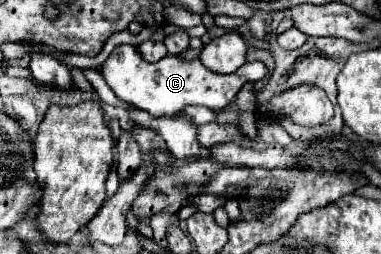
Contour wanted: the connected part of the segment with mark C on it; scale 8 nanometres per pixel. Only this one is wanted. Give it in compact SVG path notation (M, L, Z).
M120 45L108 59L100 65L100 75L116 93L118 99L148 111L152 117L162 115L176 115L184 109L184 105L204 105L212 111L220 111L232 103L244 83L262 79L266 75L266 65L262 61L246 63L232 75L218 75L206 69L198 59L182 61L178 57L166 55L158 63L148 63L140 57L138 47L134 45Z

